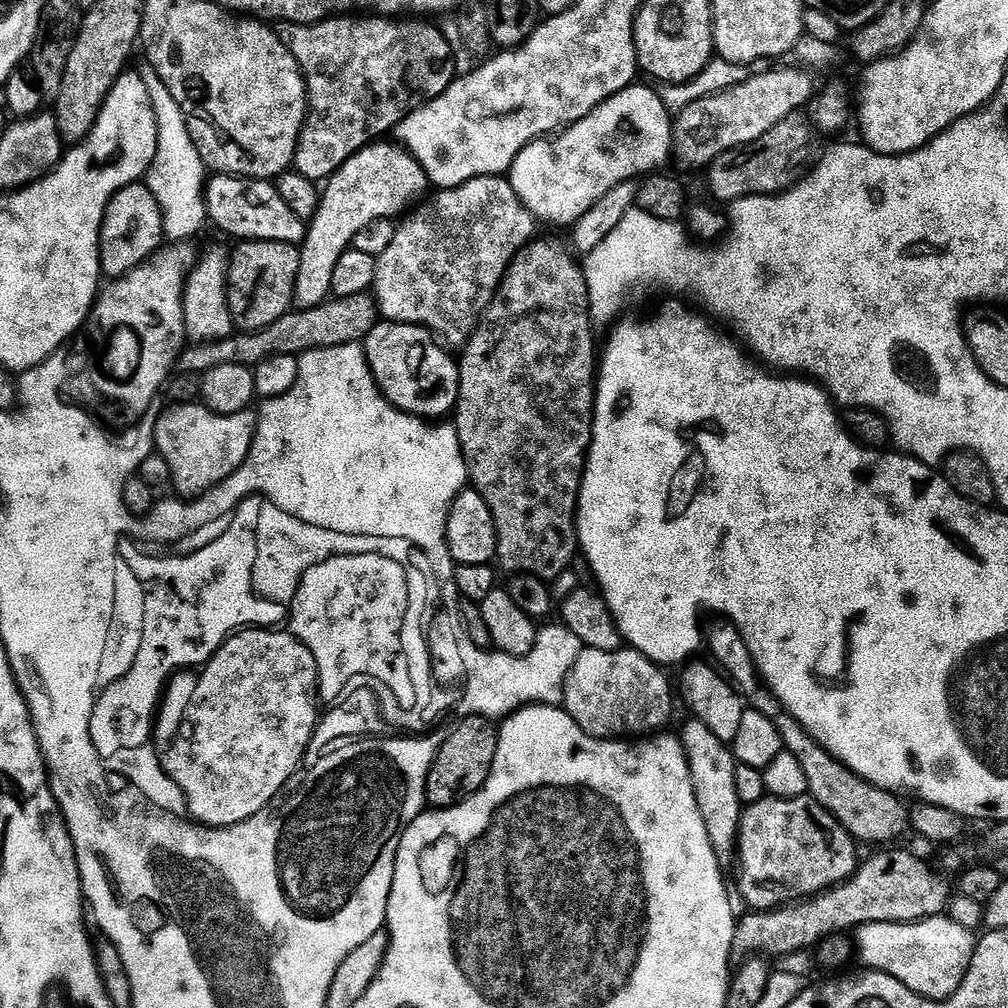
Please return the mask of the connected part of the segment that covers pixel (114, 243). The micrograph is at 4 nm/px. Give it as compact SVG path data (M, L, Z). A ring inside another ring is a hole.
M137 182L118 190L118 194L112 196L108 209L104 211L104 225L100 231L101 273L108 278L119 278L139 268L165 243L164 227L166 227L166 221L147 183Z

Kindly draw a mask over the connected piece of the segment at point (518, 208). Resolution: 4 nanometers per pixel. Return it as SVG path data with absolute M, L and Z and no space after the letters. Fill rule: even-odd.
M483 176L474 178L457 188L445 188L435 193L437 196L425 199L407 218L399 221L394 242L386 246L386 250L378 257L376 262L376 282L374 285L374 295L376 304L380 307L381 317L385 321L393 324L418 324L422 328L428 329L429 332L437 337L443 338L449 345L457 344L463 346L468 343L472 332L480 322L481 316L488 308L488 303L496 297L496 291L500 289L500 284L504 281L506 270L512 264L512 260L520 253L520 250L528 245L529 240L537 235L538 221L535 216L530 215L524 209L524 204L518 198L518 194L512 188L511 179L504 176Z

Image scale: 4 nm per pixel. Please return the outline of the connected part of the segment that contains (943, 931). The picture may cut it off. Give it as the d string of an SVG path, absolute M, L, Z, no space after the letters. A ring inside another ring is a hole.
M947 915L918 920L915 924L870 924L861 927L858 935L858 956L868 963L865 965L869 969L898 978L898 982L902 982L927 1000L946 1000L955 994L970 966L977 941L977 937L969 929L958 926L958 922L954 922Z

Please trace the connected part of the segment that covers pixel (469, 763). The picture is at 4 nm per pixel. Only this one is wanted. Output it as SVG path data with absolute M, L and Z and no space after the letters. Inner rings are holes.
M468 716L459 721L449 731L446 742L438 750L436 761L428 772L427 803L436 810L451 808L474 795L486 782L486 778L490 778L499 741L497 725L489 717Z

